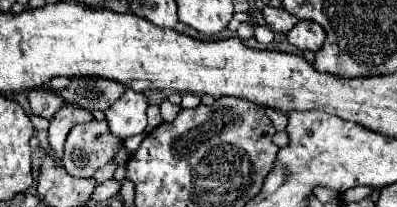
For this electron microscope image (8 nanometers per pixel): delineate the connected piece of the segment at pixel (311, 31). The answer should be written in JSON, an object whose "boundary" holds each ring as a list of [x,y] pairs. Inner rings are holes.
{"boundary":[[[299,22],[289,34],[287,34],[287,40],[297,46],[299,50],[311,50],[311,52],[317,52],[321,50],[323,42],[325,42],[325,32],[321,26],[317,26],[315,22]]]}

